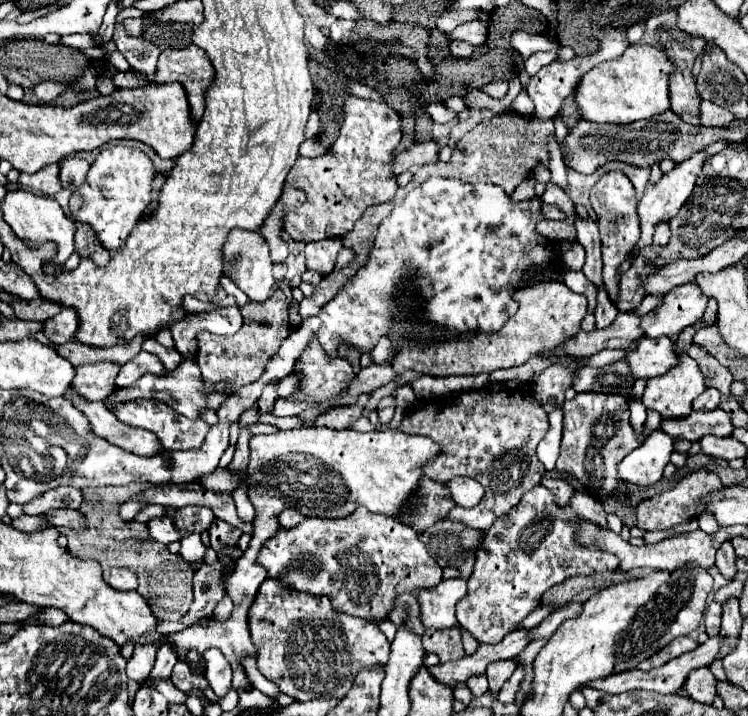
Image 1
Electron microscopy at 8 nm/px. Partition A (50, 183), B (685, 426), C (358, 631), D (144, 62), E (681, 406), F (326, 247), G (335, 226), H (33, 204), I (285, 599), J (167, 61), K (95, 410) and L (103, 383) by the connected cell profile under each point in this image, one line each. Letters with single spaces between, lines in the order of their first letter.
A
B
C I
D
E
F
G
H
J
K
L

